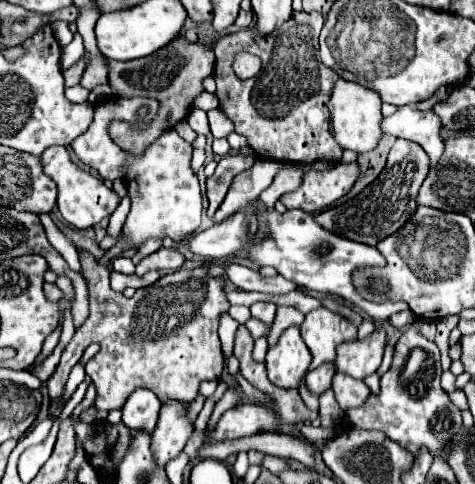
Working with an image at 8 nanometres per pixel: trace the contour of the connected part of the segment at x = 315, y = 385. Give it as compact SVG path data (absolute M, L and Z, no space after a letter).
M333 363L329 365L321 365L317 369L311 369L305 377L305 385L309 389L309 393L313 395L321 395L331 387L331 379L333 379L335 371L333 371Z

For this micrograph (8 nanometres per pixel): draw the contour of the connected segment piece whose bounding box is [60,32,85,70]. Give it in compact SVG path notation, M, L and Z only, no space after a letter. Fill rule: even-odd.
M77 32L74 34L74 38L71 43L63 47L63 53L60 59L60 65L62 70L66 70L76 63L85 53L83 45L83 39Z

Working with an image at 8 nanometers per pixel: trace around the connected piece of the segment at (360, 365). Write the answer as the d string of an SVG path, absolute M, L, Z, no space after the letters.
M377 329L363 341L351 341L337 347L335 371L345 373L353 379L365 379L381 365L385 349L385 333Z

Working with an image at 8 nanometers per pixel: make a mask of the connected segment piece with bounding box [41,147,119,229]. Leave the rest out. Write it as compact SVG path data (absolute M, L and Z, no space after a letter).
M49 147L43 155L41 155L41 161L43 161L43 169L45 173L57 183L59 187L59 197L57 197L57 205L59 205L59 211L63 215L63 219L67 223L71 223L73 227L77 229L87 229L87 227L93 227L97 225L101 219L109 217L117 205L119 205L119 197L107 189L103 185L103 181L99 177L95 177L89 169L85 167L79 167L71 161L69 153L65 147Z

